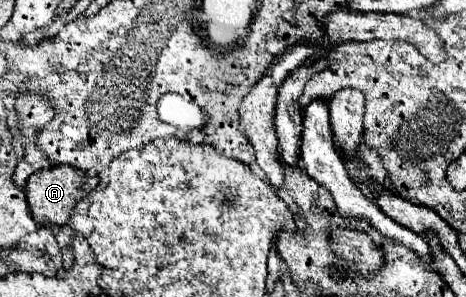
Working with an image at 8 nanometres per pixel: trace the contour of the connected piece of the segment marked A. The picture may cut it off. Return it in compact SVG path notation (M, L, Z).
M55 165L43 171L37 171L29 177L27 185L25 185L25 193L27 193L27 203L29 209L33 213L33 219L39 225L65 225L71 217L73 207L85 197L89 195L91 189L95 189L99 185L99 177L97 175L85 175L85 171L69 167L69 165Z

